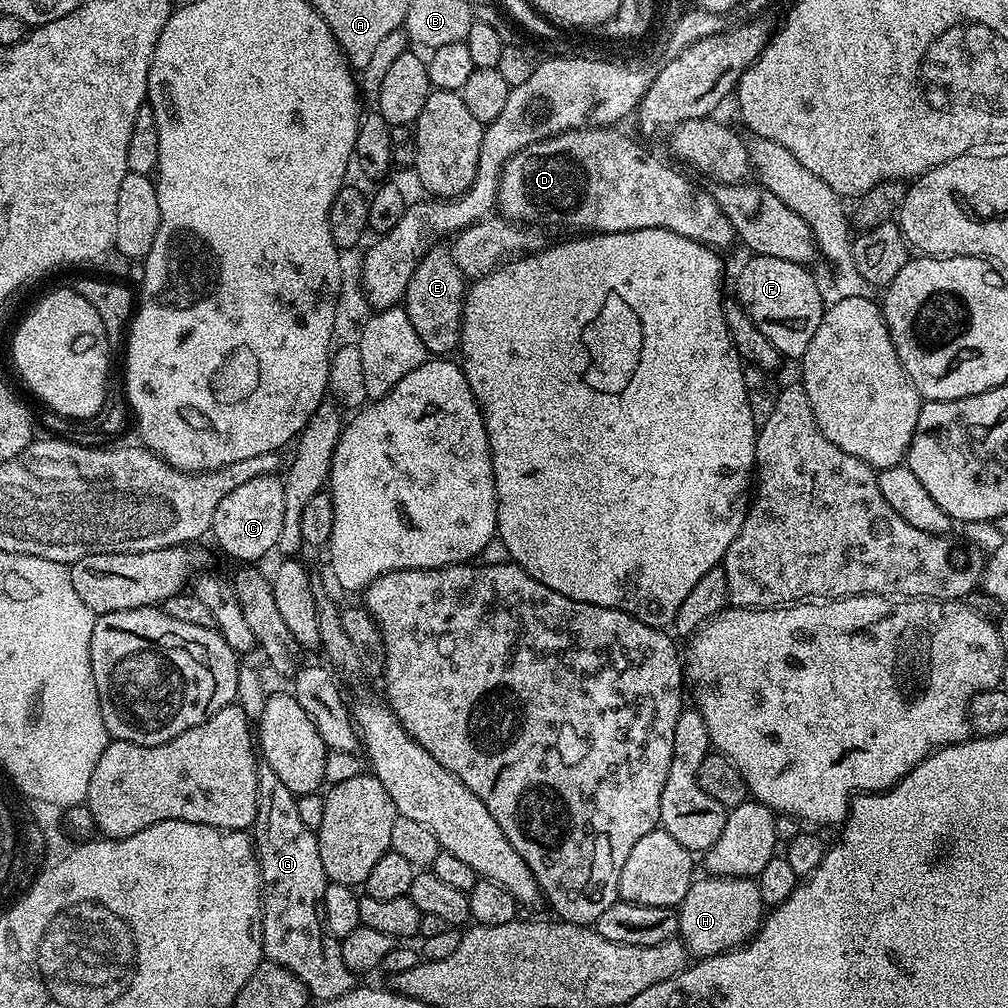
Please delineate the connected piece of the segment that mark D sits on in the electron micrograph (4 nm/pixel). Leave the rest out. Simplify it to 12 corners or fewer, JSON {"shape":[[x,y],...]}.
{"shape":[[608,126],[500,169],[511,221],[737,243],[707,187]]}

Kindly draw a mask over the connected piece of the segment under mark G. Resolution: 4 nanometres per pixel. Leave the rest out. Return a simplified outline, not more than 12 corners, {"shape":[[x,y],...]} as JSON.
{"shape":[[265,763],[250,835],[264,960],[313,1001],[357,973],[324,921],[330,881],[297,796]]}

